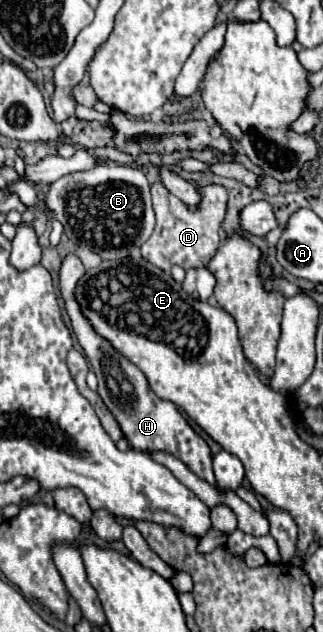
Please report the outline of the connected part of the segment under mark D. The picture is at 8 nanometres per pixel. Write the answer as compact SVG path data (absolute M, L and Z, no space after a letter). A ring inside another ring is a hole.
M162 183L152 185L152 203L156 211L156 229L150 239L142 245L142 257L162 271L170 271L174 265L184 269L206 267L220 247L220 223L226 213L228 191L220 185L198 187L202 193L202 203L196 211L186 207L178 197L174 197Z

